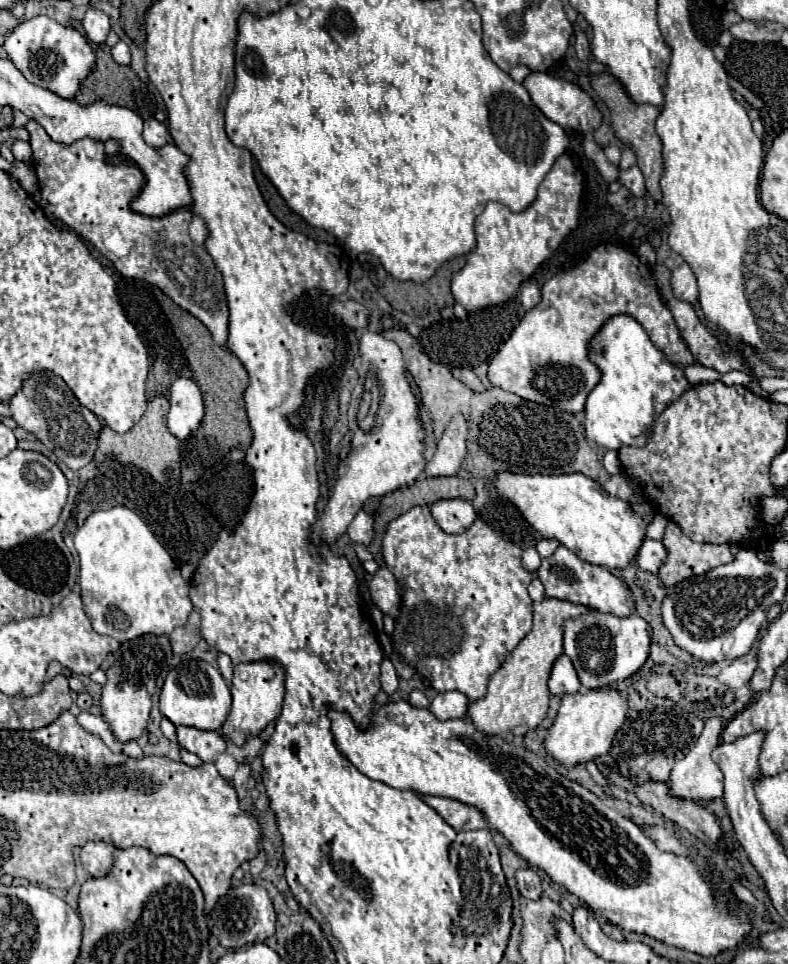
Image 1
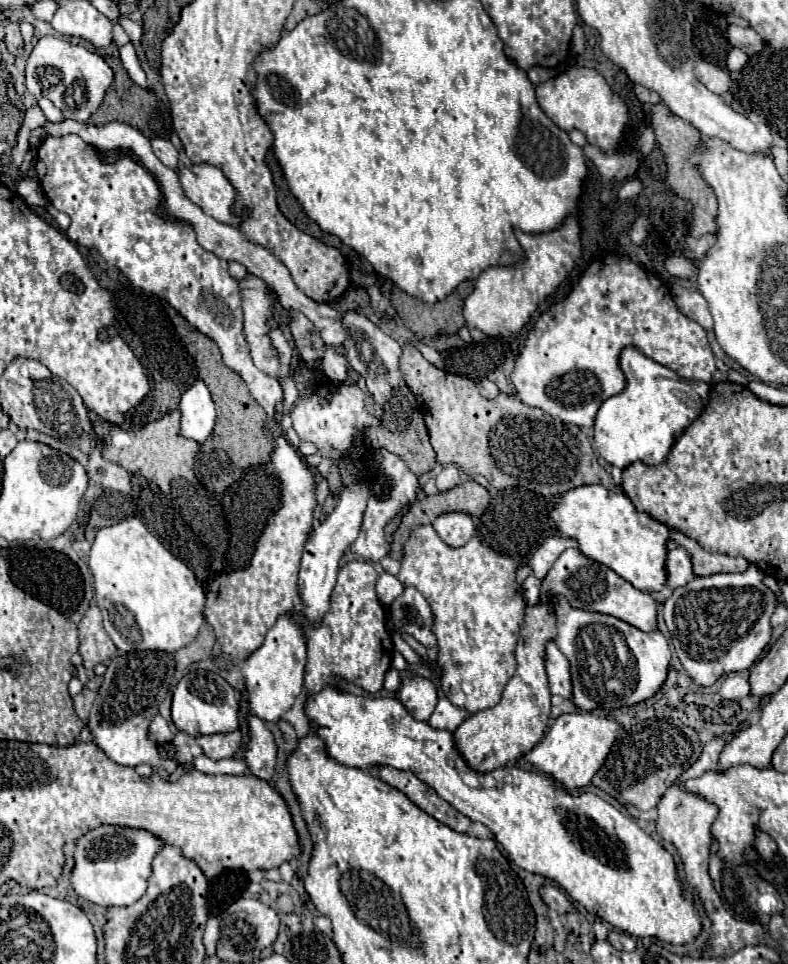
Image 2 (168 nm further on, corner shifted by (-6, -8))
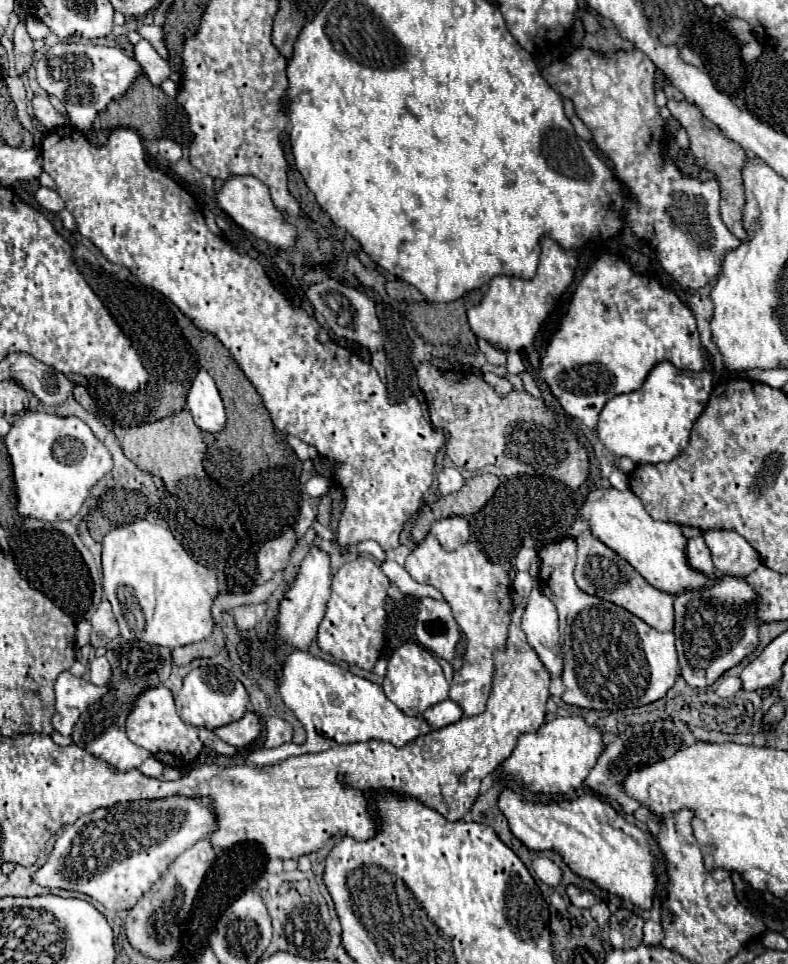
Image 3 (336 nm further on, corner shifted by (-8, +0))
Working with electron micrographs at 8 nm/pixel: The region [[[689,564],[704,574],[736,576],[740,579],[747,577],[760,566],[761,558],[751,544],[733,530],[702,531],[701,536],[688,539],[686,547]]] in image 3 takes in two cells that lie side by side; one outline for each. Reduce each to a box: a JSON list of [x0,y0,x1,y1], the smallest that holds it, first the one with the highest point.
[[702,530,762,579],[686,535,715,574]]

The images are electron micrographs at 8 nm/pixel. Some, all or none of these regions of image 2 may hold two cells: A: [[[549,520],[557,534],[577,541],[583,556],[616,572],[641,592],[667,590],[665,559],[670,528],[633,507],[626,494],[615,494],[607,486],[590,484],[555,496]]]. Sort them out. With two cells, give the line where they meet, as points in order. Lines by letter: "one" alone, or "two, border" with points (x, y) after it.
A: one

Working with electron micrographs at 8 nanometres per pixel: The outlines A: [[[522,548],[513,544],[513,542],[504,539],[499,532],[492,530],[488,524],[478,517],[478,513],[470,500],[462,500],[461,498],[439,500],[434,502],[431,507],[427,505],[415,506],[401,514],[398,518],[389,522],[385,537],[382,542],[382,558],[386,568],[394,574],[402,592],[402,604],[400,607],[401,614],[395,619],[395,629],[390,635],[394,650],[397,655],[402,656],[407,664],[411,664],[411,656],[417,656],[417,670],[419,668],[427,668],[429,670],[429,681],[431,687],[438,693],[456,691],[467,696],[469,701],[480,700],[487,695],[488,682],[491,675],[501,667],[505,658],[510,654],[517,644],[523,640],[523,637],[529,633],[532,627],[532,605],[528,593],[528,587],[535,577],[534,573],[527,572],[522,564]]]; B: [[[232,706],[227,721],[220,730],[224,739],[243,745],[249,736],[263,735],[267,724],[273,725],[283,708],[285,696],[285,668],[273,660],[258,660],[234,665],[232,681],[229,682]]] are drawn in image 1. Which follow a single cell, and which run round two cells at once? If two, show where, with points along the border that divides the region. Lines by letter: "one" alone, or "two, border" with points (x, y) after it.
A: two, border (430, 507), (429, 510), (432, 518), (446, 533), (459, 534), (478, 517)
B: one

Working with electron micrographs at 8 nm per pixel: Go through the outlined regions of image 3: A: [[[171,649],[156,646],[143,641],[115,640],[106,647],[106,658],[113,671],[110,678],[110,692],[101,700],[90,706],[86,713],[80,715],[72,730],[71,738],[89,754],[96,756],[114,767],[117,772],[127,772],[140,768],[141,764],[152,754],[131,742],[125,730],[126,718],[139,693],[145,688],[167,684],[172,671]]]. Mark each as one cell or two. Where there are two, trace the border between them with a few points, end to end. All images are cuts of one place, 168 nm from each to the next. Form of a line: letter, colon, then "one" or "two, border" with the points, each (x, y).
A: one

